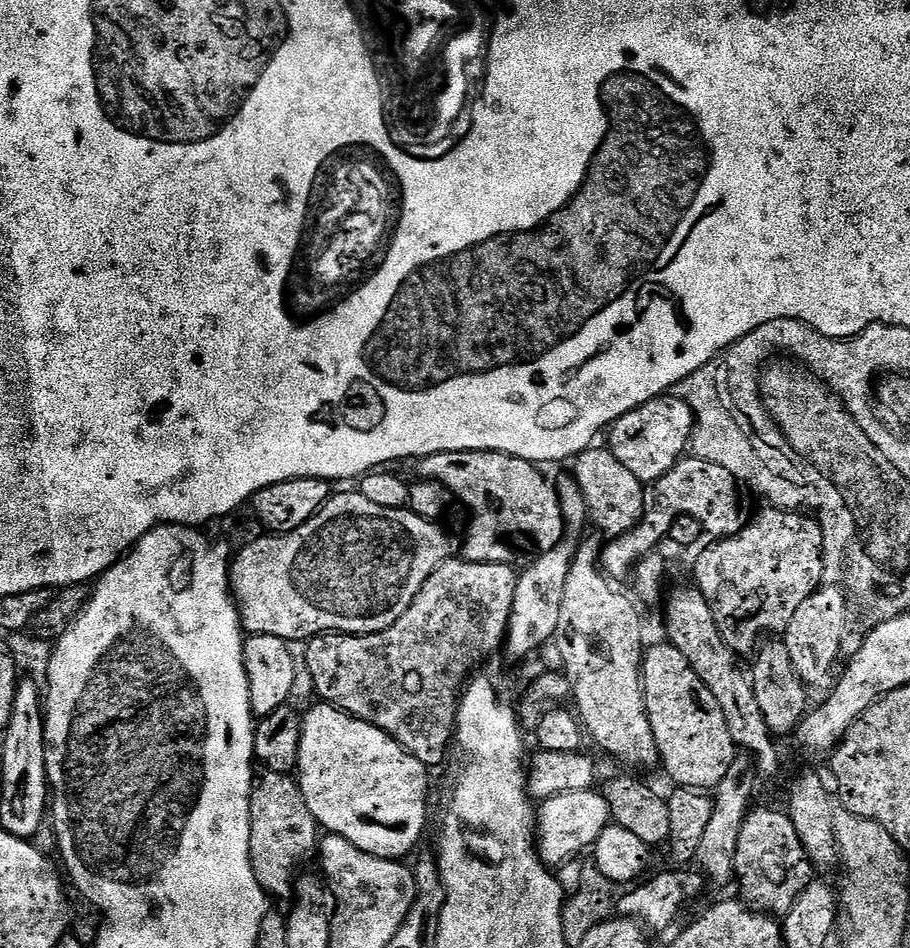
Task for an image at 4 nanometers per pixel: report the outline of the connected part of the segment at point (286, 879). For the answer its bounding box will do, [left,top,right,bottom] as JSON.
[250,770,318,897]

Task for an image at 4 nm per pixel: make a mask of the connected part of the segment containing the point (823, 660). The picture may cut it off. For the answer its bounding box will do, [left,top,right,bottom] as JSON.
[784,585,848,686]

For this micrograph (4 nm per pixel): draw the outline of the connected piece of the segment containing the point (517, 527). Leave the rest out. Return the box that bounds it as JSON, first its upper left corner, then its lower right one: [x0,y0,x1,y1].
[415,452,564,566]

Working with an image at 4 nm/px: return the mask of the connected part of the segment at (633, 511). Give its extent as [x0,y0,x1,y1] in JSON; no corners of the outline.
[574,446,646,537]

